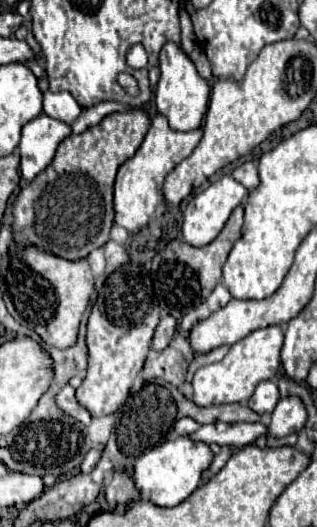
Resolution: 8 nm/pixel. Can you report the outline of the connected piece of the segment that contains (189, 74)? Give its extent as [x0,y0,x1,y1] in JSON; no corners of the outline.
[154,42,210,132]

